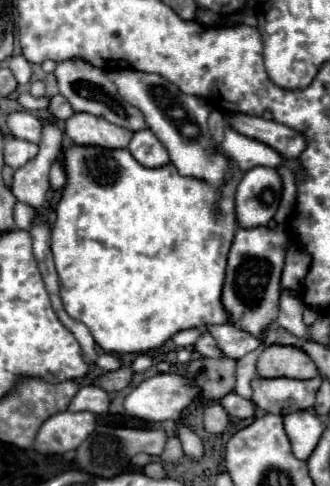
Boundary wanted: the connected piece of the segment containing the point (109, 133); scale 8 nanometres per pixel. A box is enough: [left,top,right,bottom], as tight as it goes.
[66,112,134,148]

